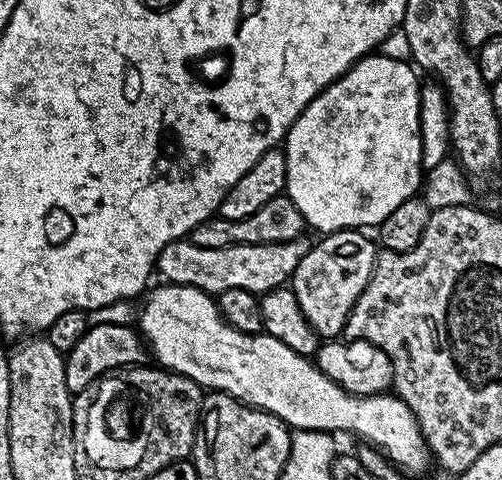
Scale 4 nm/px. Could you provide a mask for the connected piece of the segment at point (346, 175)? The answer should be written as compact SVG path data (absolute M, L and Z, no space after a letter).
M380 52L367 54L359 59L346 74L336 78L327 89L316 94L307 104L307 108L303 108L303 112L299 112L295 124L291 124L291 128L283 139L283 149L287 160L285 193L295 204L295 208L299 208L299 212L303 212L306 227L313 229L314 226L315 229L321 230L317 232L369 228L365 226L377 228L380 227L383 220L387 220L387 216L391 216L391 212L395 212L395 208L399 208L399 204L403 204L403 200L414 197L422 189L423 171L420 164L420 92L422 83L417 82L416 73L418 74L418 71L408 61L391 60Z

